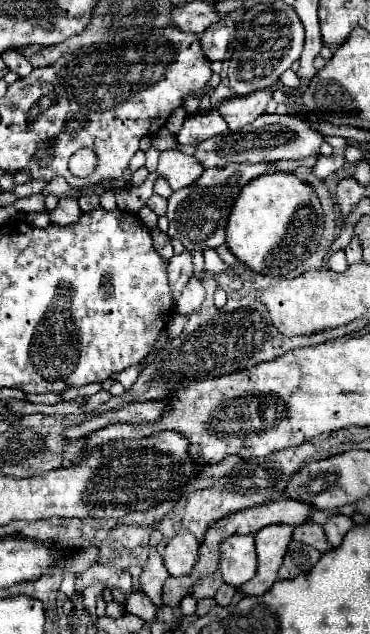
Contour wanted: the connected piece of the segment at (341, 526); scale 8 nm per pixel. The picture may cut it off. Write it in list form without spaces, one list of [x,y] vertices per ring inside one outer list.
[[[338,514],[338,516],[330,516],[330,518],[328,518],[328,522],[324,524],[326,540],[328,540],[334,548],[336,548],[336,546],[340,546],[340,542],[342,542],[344,534],[346,534],[352,526],[354,526],[354,522],[352,522],[348,516],[342,516],[342,514]]]

